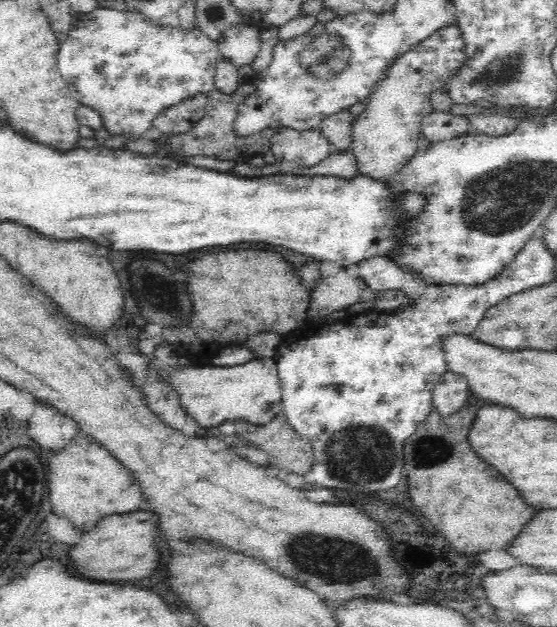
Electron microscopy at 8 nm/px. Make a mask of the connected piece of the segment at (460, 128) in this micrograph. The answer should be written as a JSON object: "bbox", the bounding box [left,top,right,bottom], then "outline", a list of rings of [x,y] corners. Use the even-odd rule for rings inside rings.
{"bbox":[419,110,472,143],"outline":[[[432,110],[419,120],[419,138],[431,143],[454,140],[472,133],[470,126],[468,116]]]}

